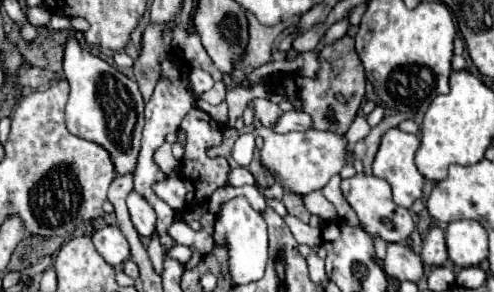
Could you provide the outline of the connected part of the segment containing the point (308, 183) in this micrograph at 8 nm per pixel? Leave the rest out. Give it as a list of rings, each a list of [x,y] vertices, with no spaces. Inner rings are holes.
[[[259,127],[259,135],[263,137],[263,149],[261,149],[261,163],[269,167],[275,175],[279,175],[279,181],[285,189],[305,195],[315,189],[323,189],[327,181],[339,173],[347,163],[359,165],[361,161],[353,151],[347,151],[347,137],[337,135],[333,131],[317,131],[309,129],[303,133],[287,133],[279,135],[267,127]]]

